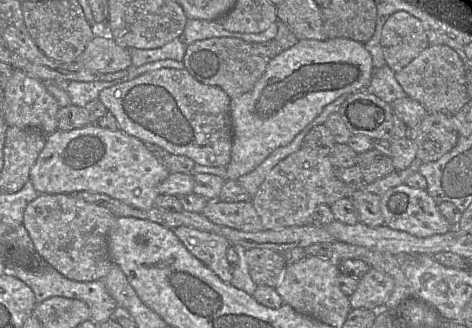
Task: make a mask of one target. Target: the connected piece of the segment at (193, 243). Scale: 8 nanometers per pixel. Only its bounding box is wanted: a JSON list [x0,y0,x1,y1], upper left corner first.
[172,226,232,283]

